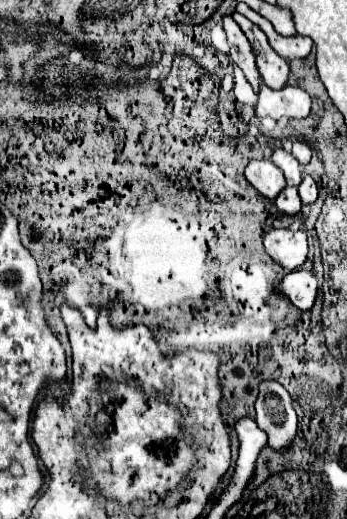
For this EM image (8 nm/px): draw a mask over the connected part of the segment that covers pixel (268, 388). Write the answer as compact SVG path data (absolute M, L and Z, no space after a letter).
M262 381L256 401L256 423L268 435L268 445L284 453L296 439L298 419L288 391L276 381Z

